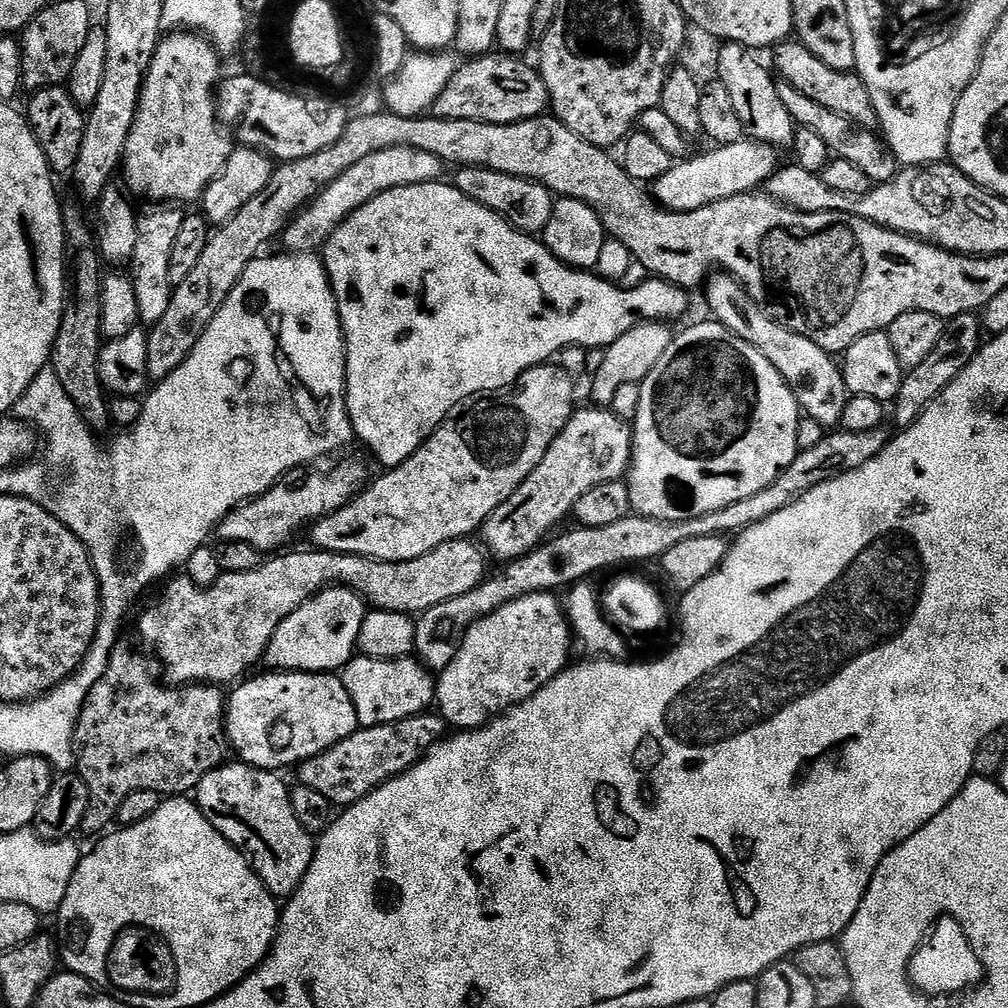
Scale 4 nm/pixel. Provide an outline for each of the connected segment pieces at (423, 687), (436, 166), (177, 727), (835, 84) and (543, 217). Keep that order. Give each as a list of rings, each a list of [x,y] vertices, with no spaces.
[[[356,654],[350,663],[344,665],[342,679],[346,694],[350,694],[350,702],[354,702],[354,714],[358,714],[361,728],[386,726],[411,716],[423,716],[433,707],[436,699],[433,673],[416,658],[379,660]]]
[[[394,146],[390,150],[378,150],[366,154],[362,162],[354,162],[350,170],[346,170],[334,182],[324,187],[315,200],[311,201],[289,223],[282,233],[282,241],[289,253],[306,252],[315,253],[323,249],[325,242],[330,238],[336,227],[340,225],[354,210],[358,210],[370,198],[374,198],[380,192],[394,190],[402,186],[418,186],[419,184],[431,184],[439,181],[440,176],[446,171],[444,161],[434,158],[426,150],[414,150],[410,146]]]
[[[117,643],[110,654],[106,674],[102,674],[102,678],[94,682],[94,690],[90,690],[82,706],[80,721],[76,724],[75,771],[86,782],[90,794],[86,814],[80,823],[85,833],[100,832],[108,827],[111,829],[117,823],[116,815],[122,802],[126,802],[126,798],[130,798],[136,788],[154,790],[164,798],[191,793],[202,782],[202,778],[206,778],[206,774],[225,763],[227,756],[224,755],[229,755],[230,752],[226,731],[225,693],[220,693],[223,691],[215,684],[156,684],[148,669],[149,657],[139,656],[130,645],[124,643]]]
[[[789,38],[775,45],[775,52],[776,68],[774,64],[774,72],[783,83],[794,86],[794,90],[798,90],[798,94],[806,94],[806,98],[818,102],[818,106],[826,106],[826,110],[834,110],[834,114],[842,114],[846,118],[850,118],[853,124],[859,124],[861,128],[879,129],[880,119],[870,102],[870,90],[866,90],[866,86],[860,81],[855,71],[835,72],[830,70],[830,66],[826,66],[826,62],[822,62],[822,58],[814,58],[814,54],[810,54],[810,50],[806,50],[806,46],[795,38]]]
[[[461,167],[454,179],[454,186],[466,198],[486,206],[494,214],[502,217],[507,224],[517,228],[520,232],[529,234],[543,233],[544,228],[550,222],[550,214],[554,203],[554,194],[546,186],[542,186],[533,180],[518,178],[514,174],[502,174],[498,170],[489,168]]]

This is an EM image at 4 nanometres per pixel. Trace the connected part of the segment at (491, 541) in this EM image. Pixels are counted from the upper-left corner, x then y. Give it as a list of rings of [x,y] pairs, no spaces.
[[[587,407],[581,412],[580,409],[573,411],[550,450],[546,450],[542,462],[538,462],[522,486],[484,520],[483,547],[491,555],[493,552],[500,562],[517,560],[531,552],[553,531],[555,524],[569,519],[572,507],[582,494],[603,483],[619,480],[627,473],[632,463],[633,425],[618,418],[607,407]]]

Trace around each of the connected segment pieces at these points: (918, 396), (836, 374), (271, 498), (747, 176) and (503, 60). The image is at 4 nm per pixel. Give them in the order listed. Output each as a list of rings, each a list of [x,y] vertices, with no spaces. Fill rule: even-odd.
[[[975,312],[958,314],[945,323],[942,338],[938,341],[938,346],[934,346],[934,351],[918,366],[907,369],[902,390],[898,390],[894,401],[897,429],[909,428],[924,413],[926,406],[930,406],[930,402],[934,402],[934,398],[938,398],[938,394],[942,394],[942,390],[946,390],[946,386],[950,386],[950,382],[954,382],[954,378],[958,378],[962,370],[966,370],[966,366],[970,366],[972,357],[982,347],[980,336],[982,337],[982,320]]]
[[[727,274],[713,275],[707,281],[707,288],[708,304],[716,311],[715,323],[729,328],[734,335],[742,338],[742,342],[750,342],[750,346],[754,346],[754,350],[758,350],[758,354],[762,354],[762,358],[766,358],[770,362],[770,366],[774,366],[774,370],[778,370],[778,374],[782,374],[782,378],[790,386],[794,398],[800,404],[804,416],[814,418],[814,422],[821,424],[825,430],[835,429],[842,418],[842,410],[846,410],[846,402],[850,393],[844,381],[841,365],[837,361],[836,364],[832,361],[835,360],[833,353],[822,350],[822,346],[810,342],[810,338],[790,330],[787,323],[780,321],[779,324],[774,317],[767,316],[762,305],[754,298],[750,298],[750,294],[744,289],[743,284],[732,276]]]
[[[344,460],[329,472],[312,472],[303,480],[299,471],[289,472],[284,479],[270,490],[266,490],[255,500],[248,500],[233,508],[218,525],[219,539],[230,542],[246,542],[265,554],[283,549],[288,539],[300,527],[311,526],[331,512],[345,508],[365,487],[364,468],[356,460]],[[276,548],[276,549],[275,549]]]
[[[742,139],[733,144],[722,144],[709,147],[709,152],[701,156],[695,154],[673,163],[672,169],[662,178],[654,181],[654,200],[659,207],[672,212],[693,212],[702,206],[722,202],[726,198],[746,196],[757,191],[759,186],[767,185],[778,167],[777,149],[757,140]]]
[[[489,54],[469,59],[457,67],[446,90],[438,94],[431,115],[438,118],[462,118],[487,124],[513,124],[545,115],[549,107],[548,91],[539,71],[512,54]]]

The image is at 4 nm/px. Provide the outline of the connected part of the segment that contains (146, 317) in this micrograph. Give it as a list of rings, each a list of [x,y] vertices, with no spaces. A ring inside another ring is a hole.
[[[152,202],[145,212],[137,215],[138,243],[134,245],[134,254],[130,265],[130,275],[134,286],[134,295],[138,298],[140,324],[151,326],[162,322],[166,309],[170,306],[172,289],[170,282],[170,254],[174,254],[174,241],[184,221],[185,209],[180,206],[169,206],[164,202]]]

